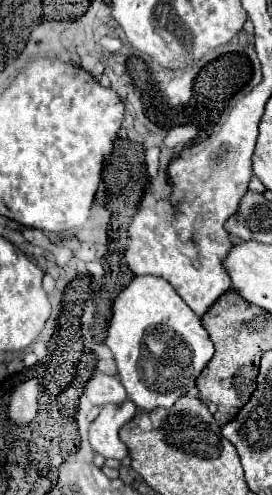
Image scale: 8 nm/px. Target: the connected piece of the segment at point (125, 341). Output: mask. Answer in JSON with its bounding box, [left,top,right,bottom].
[106,277,214,411]

